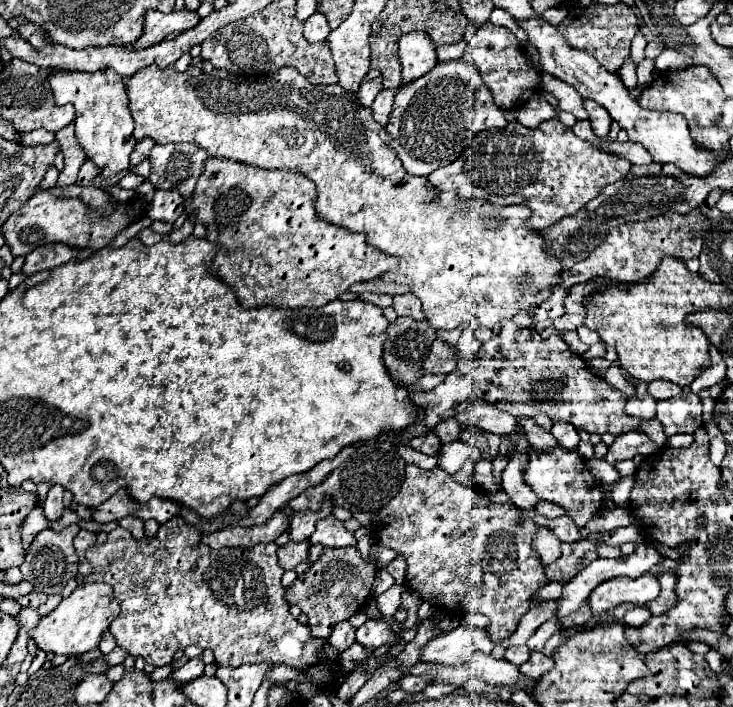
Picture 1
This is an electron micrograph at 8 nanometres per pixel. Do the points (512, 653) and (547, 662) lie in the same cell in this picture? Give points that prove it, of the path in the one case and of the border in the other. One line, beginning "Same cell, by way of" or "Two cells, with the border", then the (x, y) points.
Two cells, with the border (519, 667), (522, 664), (524, 664), (524, 662), (528, 661), (531, 651)

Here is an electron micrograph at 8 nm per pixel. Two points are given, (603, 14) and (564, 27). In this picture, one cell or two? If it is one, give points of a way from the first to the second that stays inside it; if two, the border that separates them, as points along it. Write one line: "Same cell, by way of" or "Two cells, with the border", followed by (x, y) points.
Same cell, by way of (588, 12)

